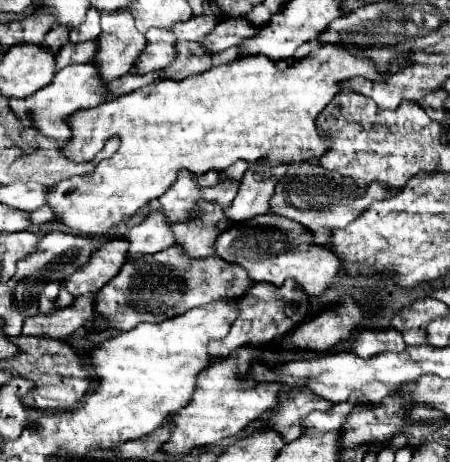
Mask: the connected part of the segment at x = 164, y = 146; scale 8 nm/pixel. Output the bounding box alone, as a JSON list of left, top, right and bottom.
[47,46,387,236]

